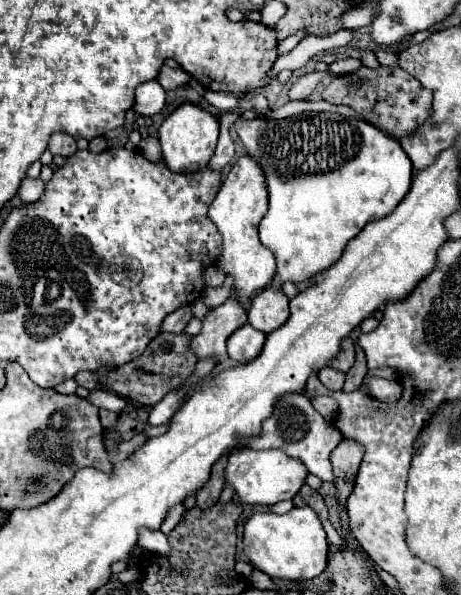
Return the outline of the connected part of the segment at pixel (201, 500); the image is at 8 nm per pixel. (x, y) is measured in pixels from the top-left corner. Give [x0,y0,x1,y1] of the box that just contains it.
[197,452,229,508]

